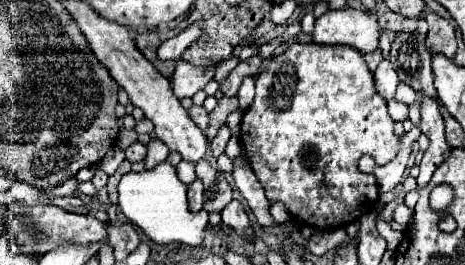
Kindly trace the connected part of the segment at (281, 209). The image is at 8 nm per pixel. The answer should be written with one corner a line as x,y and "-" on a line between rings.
270,203
270,215
274,217
276,223
284,223
284,221
290,219
288,209
284,205
280,205
280,203

